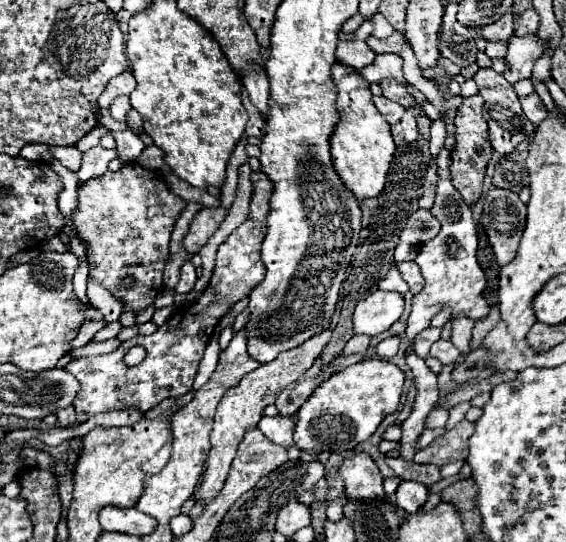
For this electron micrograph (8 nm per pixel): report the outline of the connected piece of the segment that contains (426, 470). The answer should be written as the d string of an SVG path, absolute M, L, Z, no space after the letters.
M399 455L399 457L385 457L385 463L395 471L397 477L409 479L409 481L419 481L419 483L423 483L423 485L427 485L427 487L441 479L439 469L437 469L435 465L405 461L401 455Z

